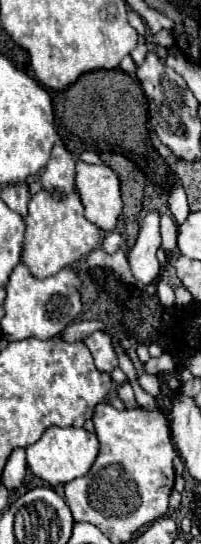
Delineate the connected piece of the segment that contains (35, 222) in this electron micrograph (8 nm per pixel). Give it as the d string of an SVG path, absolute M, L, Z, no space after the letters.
M39 190L37 194L31 196L31 202L29 202L29 214L25 218L25 246L23 246L23 256L21 260L29 266L31 274L37 276L37 278L47 278L47 276L53 276L57 274L61 268L69 266L69 264L75 264L77 260L81 260L83 256L87 256L89 252L95 250L95 246L99 246L101 242L101 230L91 224L87 218L85 218L85 208L83 208L83 202L79 200L79 192L73 190L69 192L67 196L63 198L57 198L55 192L51 190Z

